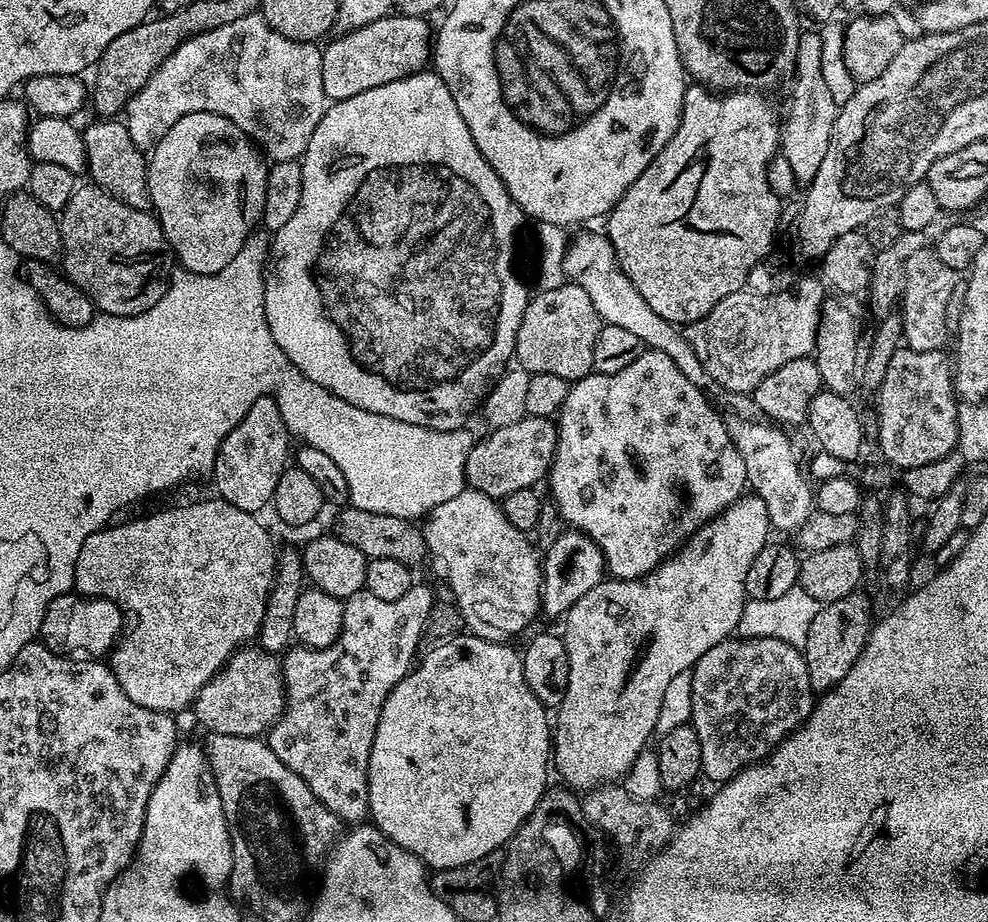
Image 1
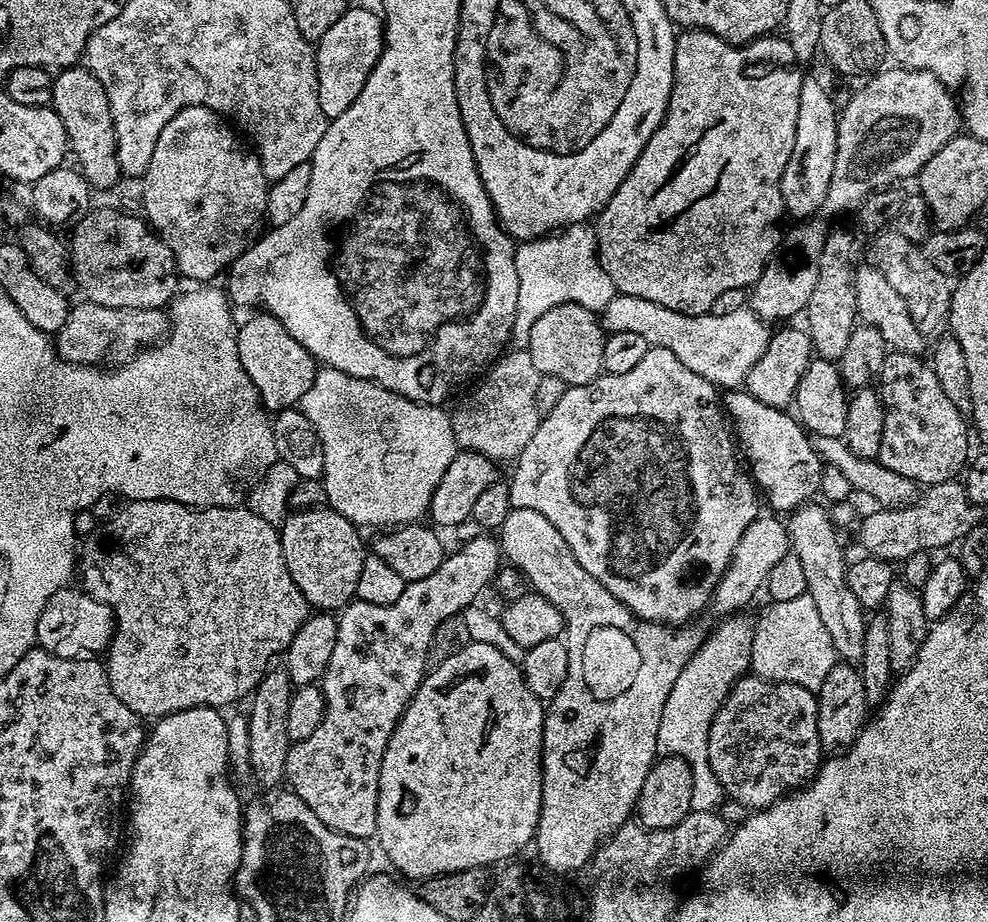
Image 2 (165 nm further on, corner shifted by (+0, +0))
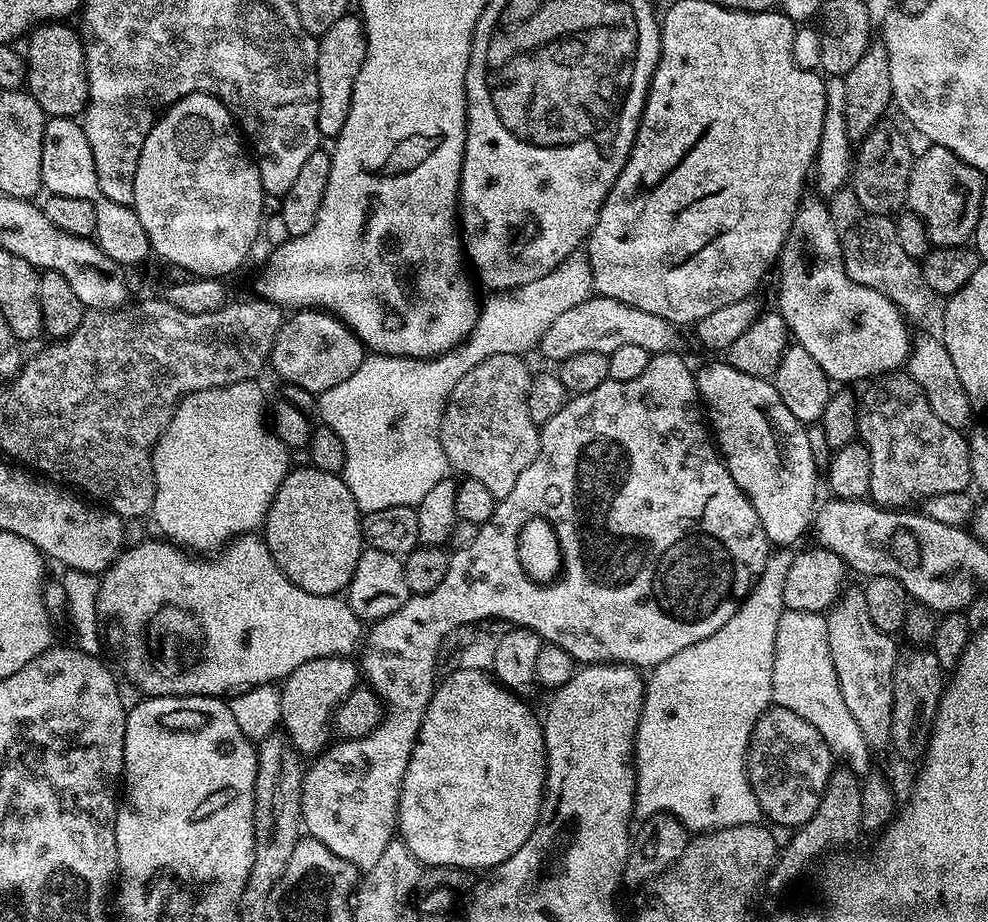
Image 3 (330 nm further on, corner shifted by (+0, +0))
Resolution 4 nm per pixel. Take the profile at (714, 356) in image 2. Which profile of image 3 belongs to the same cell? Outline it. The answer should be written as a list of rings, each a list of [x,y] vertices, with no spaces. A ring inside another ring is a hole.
[[[593,294],[586,302],[578,302],[578,306],[564,311],[553,322],[550,330],[546,330],[546,334],[540,339],[538,352],[553,362],[583,352],[597,352],[607,356],[621,346],[642,346],[653,354],[671,352],[677,347],[676,332],[677,325],[671,324],[666,318],[658,318],[658,314],[649,314],[646,310],[638,310],[638,306],[626,306],[626,302]]]

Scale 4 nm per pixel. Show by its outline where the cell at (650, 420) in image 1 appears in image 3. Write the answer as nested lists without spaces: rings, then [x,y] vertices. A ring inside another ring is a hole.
[[[675,351],[671,352],[657,352],[652,357],[650,366],[646,366],[645,373],[642,378],[630,378],[630,382],[618,382],[617,380],[607,380],[602,382],[602,386],[594,386],[594,390],[589,392],[582,392],[573,395],[569,399],[566,406],[562,406],[562,410],[558,410],[558,414],[554,414],[554,418],[550,418],[550,422],[543,424],[540,430],[540,449],[534,458],[534,462],[530,462],[530,466],[526,466],[526,470],[522,470],[522,474],[518,477],[518,482],[514,485],[514,490],[510,490],[510,494],[506,494],[506,498],[502,498],[494,510],[494,514],[487,520],[485,524],[479,525],[475,529],[476,537],[469,542],[465,548],[460,548],[455,553],[454,551],[448,558],[448,569],[446,570],[446,578],[442,582],[442,586],[434,586],[434,590],[430,590],[430,594],[422,594],[421,596],[409,595],[408,601],[402,605],[398,610],[394,610],[394,614],[390,614],[386,618],[375,621],[367,629],[366,639],[362,644],[362,651],[358,656],[358,664],[362,669],[362,676],[366,679],[367,687],[375,692],[376,697],[384,705],[386,711],[380,725],[372,731],[369,736],[363,736],[357,740],[340,740],[333,743],[331,746],[324,749],[319,756],[311,761],[312,764],[307,765],[304,781],[302,782],[301,794],[301,818],[303,827],[306,829],[307,835],[313,840],[322,842],[322,846],[326,846],[326,850],[330,850],[334,854],[338,854],[338,858],[346,858],[346,862],[353,864],[357,870],[366,870],[370,866],[374,866],[374,862],[378,862],[378,858],[382,858],[382,850],[386,850],[386,846],[394,839],[398,832],[398,825],[396,823],[396,815],[398,814],[398,806],[400,805],[400,791],[402,790],[402,782],[406,778],[406,766],[410,766],[410,754],[414,750],[414,742],[418,738],[418,730],[422,726],[422,718],[426,714],[426,706],[430,702],[432,693],[436,690],[438,677],[436,674],[436,655],[438,654],[438,646],[442,646],[442,638],[446,638],[446,634],[450,634],[450,630],[454,630],[463,624],[470,624],[473,626],[479,625],[479,620],[509,620],[509,625],[518,628],[528,628],[534,634],[538,634],[544,644],[553,644],[554,646],[562,646],[562,650],[566,650],[566,654],[573,656],[581,665],[587,666],[590,664],[631,664],[637,670],[651,670],[659,666],[662,662],[666,662],[666,658],[671,658],[672,655],[678,654],[678,650],[686,650],[686,646],[694,646],[694,642],[702,642],[702,638],[710,638],[710,634],[714,634],[714,630],[722,630],[722,626],[726,626],[726,622],[730,622],[730,618],[734,618],[734,614],[740,608],[740,604],[748,596],[748,591],[755,584],[756,580],[762,574],[762,570],[766,566],[766,558],[770,551],[770,543],[766,534],[763,532],[762,522],[759,521],[758,514],[755,512],[754,506],[748,500],[747,495],[735,484],[734,478],[731,477],[731,472],[721,457],[717,445],[714,443],[713,433],[710,431],[709,425],[706,423],[705,413],[702,411],[702,401],[700,392],[696,386],[696,376],[693,369],[688,369],[688,364],[682,357],[676,356]],[[534,519],[549,520],[552,523],[552,529],[556,532],[556,537],[560,543],[560,575],[555,580],[546,583],[538,584],[531,580],[526,574],[526,570],[522,566],[522,562],[518,558],[518,538],[522,526],[526,526],[526,522]]]

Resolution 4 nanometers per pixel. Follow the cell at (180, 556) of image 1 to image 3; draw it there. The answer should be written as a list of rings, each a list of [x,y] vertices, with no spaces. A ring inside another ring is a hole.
[[[263,535],[237,536],[227,547],[215,553],[211,558],[197,558],[167,539],[155,539],[144,540],[141,544],[134,545],[133,548],[132,545],[125,547],[119,558],[99,577],[100,588],[96,594],[96,610],[99,623],[102,625],[102,636],[106,641],[106,648],[108,646],[109,650],[116,655],[116,660],[120,663],[125,678],[145,697],[218,696],[228,698],[233,694],[239,694],[260,685],[275,685],[277,682],[282,682],[291,672],[298,670],[298,666],[302,666],[302,662],[310,662],[314,658],[326,658],[327,656],[351,657],[361,647],[366,628],[360,617],[356,616],[352,607],[348,605],[347,599],[341,598],[339,595],[310,594],[306,590],[294,586],[294,582],[290,582],[290,578],[286,578],[286,574],[282,574],[282,570],[274,562]]]

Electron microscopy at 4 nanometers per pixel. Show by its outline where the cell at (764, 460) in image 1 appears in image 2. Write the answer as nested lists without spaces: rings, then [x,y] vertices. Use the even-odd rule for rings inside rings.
[[[807,502],[787,517],[786,527],[791,555],[796,556],[798,562],[802,562],[802,570],[806,573],[808,587],[806,595],[814,598],[814,606],[818,606],[818,615],[822,618],[822,623],[826,625],[826,631],[830,633],[837,657],[844,662],[860,662],[863,658],[863,640],[867,634],[866,609],[858,602],[858,598],[854,598],[848,585],[848,564],[846,559],[844,560],[844,548],[836,537],[837,525],[833,523],[831,515],[825,509],[823,512],[816,502]]]

